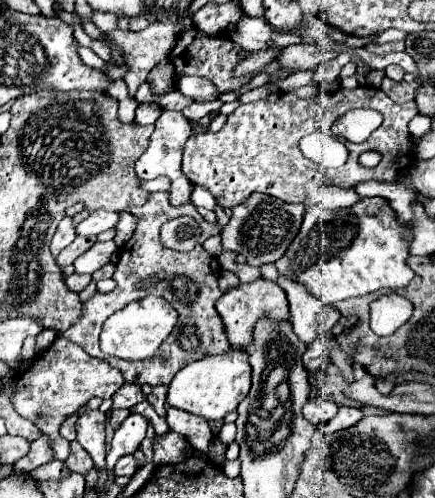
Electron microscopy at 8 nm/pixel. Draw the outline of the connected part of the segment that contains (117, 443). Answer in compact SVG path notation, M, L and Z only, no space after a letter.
M133 413L115 431L115 435L111 439L111 451L107 453L107 475L109 475L109 481L115 479L113 467L115 467L117 459L123 457L123 455L129 455L129 453L137 451L137 447L145 439L147 425L149 425L149 421L143 415Z

